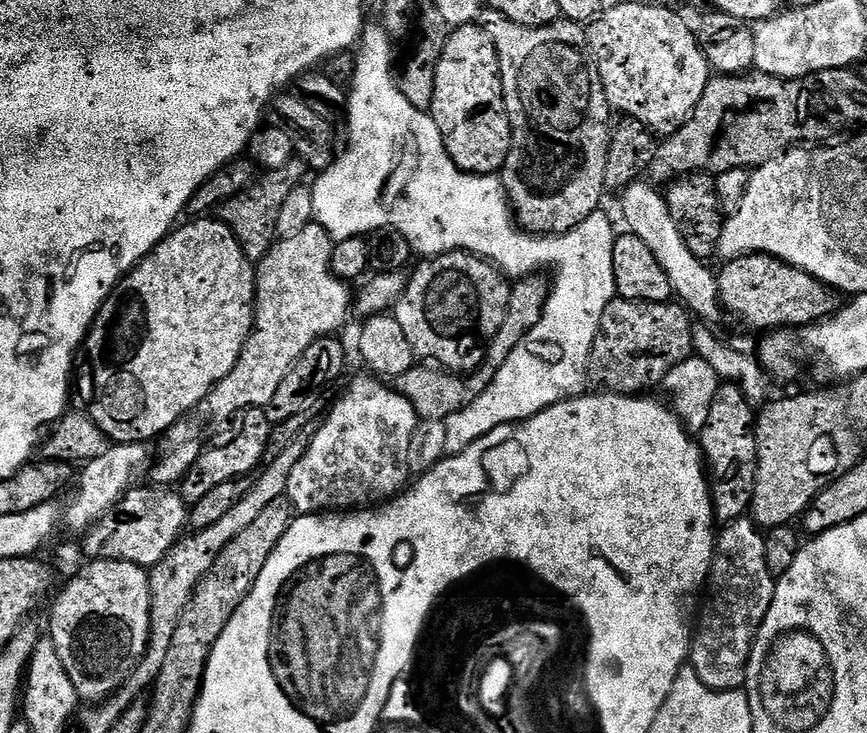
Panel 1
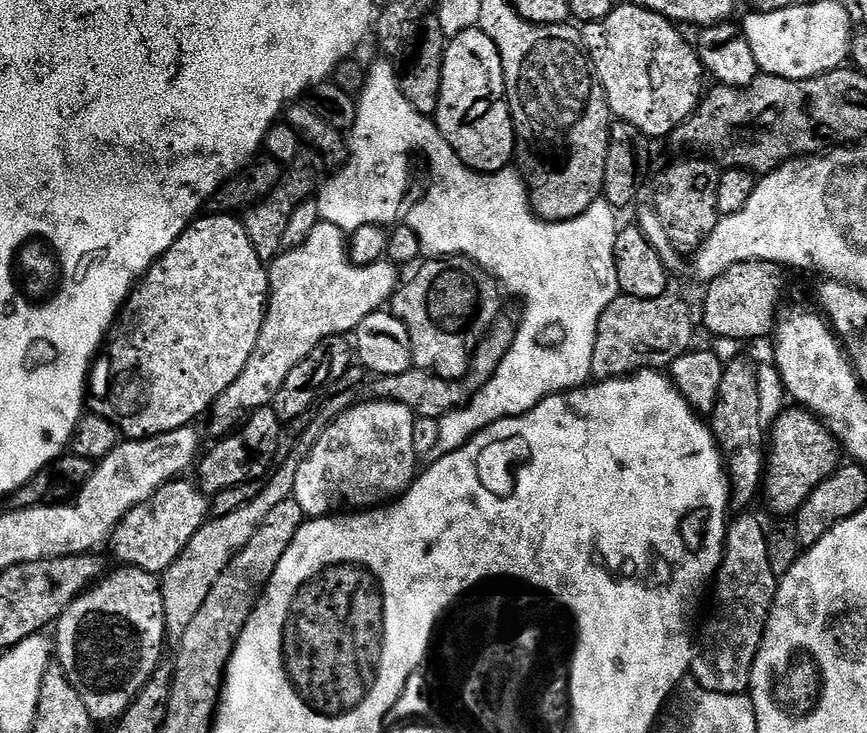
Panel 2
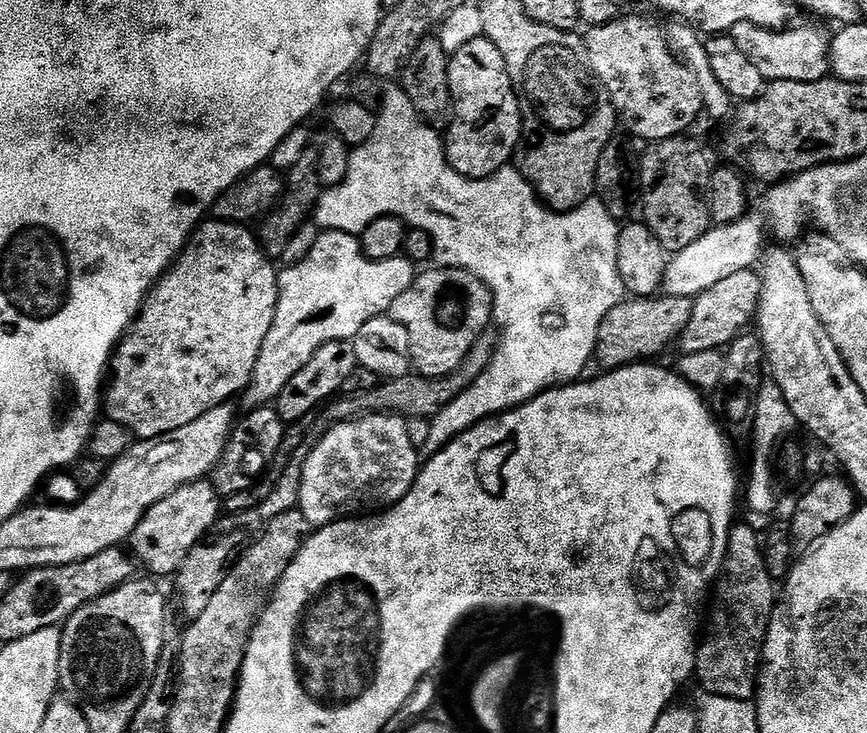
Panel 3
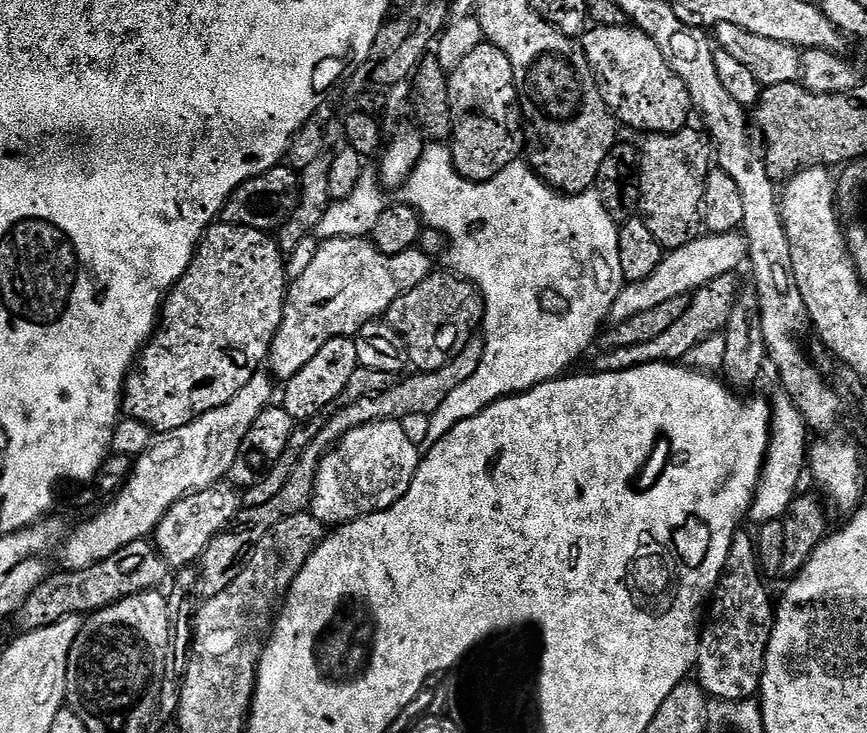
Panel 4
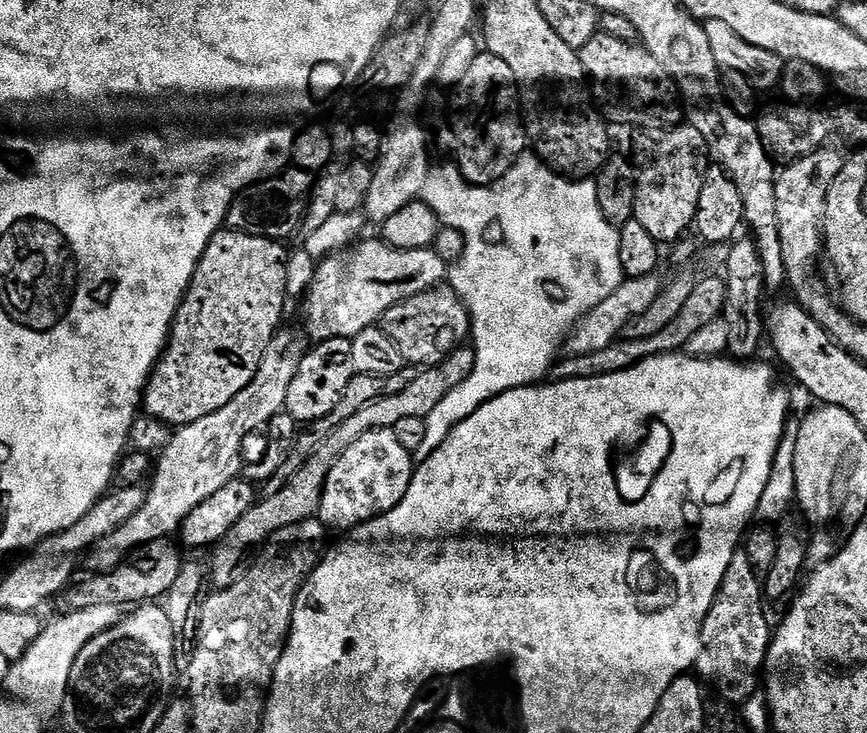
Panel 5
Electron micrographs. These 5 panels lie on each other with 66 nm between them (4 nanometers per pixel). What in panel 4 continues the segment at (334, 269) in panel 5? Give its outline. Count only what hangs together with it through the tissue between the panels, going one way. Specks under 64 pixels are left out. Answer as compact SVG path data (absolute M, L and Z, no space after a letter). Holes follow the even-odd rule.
M358 236L317 243L310 266L289 283L284 317L266 361L271 375L287 382L330 338L355 337L363 324L383 317L394 298L419 286L433 271L432 264L430 257L419 250L387 256L375 248L371 239Z

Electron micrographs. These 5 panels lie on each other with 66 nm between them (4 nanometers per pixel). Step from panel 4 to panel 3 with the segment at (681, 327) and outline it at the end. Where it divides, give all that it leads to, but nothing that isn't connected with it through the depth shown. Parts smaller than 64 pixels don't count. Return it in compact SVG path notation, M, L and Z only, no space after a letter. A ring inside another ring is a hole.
M749 270L739 278L731 276L718 286L710 286L701 296L695 297L692 310L692 320L687 331L696 332L700 340L679 341L678 348L681 353L697 352L698 350L720 350L732 343L732 339L745 331L748 323L753 323L760 306L760 278L755 271Z

